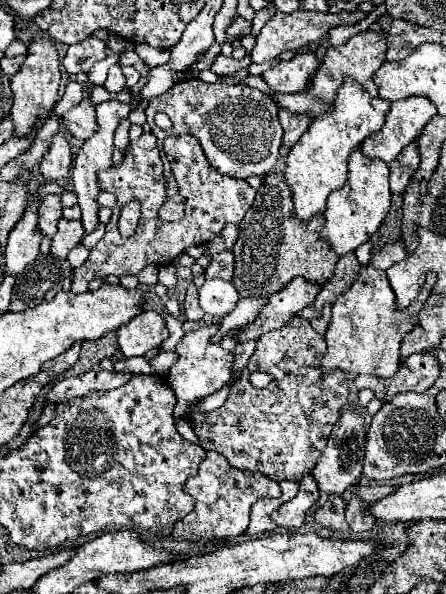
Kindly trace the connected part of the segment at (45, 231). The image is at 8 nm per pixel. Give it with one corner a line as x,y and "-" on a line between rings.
57,194
47,196
41,204
39,204
39,224
37,228
41,230
43,236
53,238
57,232
57,222
61,218
61,200

